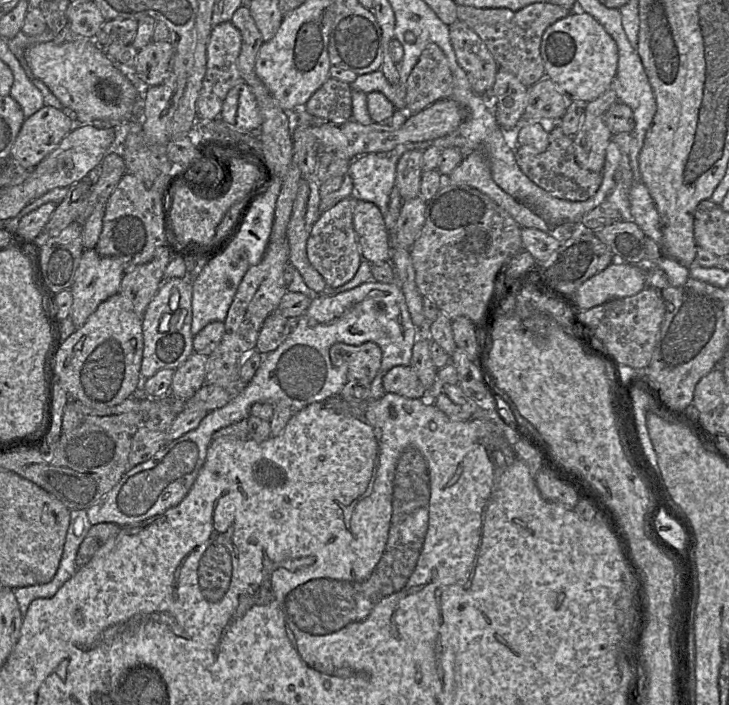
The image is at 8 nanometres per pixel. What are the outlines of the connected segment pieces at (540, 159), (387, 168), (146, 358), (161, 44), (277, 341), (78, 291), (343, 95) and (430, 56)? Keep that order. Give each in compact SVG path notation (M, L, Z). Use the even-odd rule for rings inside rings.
M552 122L549 145L544 151L521 145L515 150L516 161L525 175L552 195L570 201L584 201L592 197L602 183L602 173L582 168L574 154L573 136L566 135L557 122Z
M398 146L389 152L368 153L353 159L348 168L348 173L353 181L354 198L372 202L378 206L383 217L388 214L389 197L395 186L396 166L402 154L413 148Z
M172 278L162 282L158 292L143 314L143 355L140 373L142 379L156 374L160 369L173 369L184 363L194 352L192 323L192 279ZM173 292L177 292L176 308L170 306Z
M152 40L138 50L133 68L144 84L160 85L169 75L172 57L173 45L169 40Z
M274 310L262 324L256 349L263 356L276 350L287 339L291 331L288 318Z
M84 249L71 287L73 303L70 308L70 318L76 329L82 327L98 306L109 297L120 292L124 276L124 265L116 257L101 256L96 249Z
M329 77L305 104L305 110L313 117L335 122L352 117L351 85Z
M435 43L428 44L407 80L406 112L414 114L434 102L449 98L452 73L448 60Z

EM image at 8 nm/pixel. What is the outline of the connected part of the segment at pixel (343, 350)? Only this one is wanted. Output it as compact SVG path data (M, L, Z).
M370 341L359 346L335 343L329 355L333 366L347 364L348 381L359 380L371 384L381 367L382 350Z

